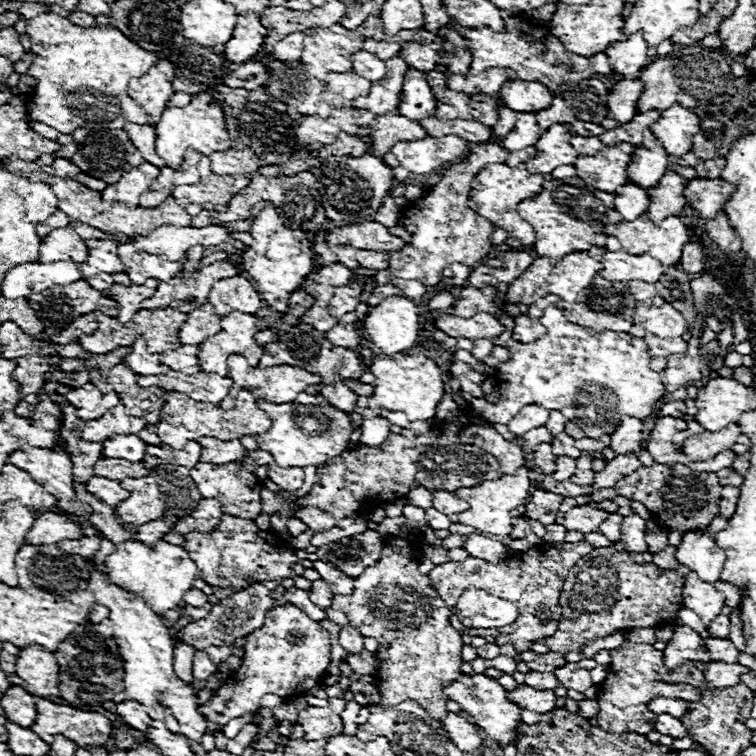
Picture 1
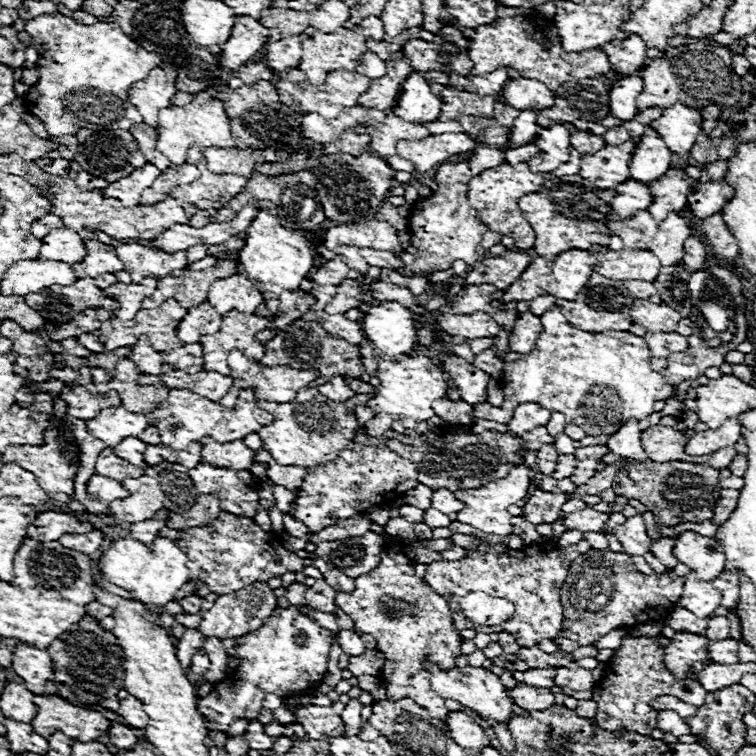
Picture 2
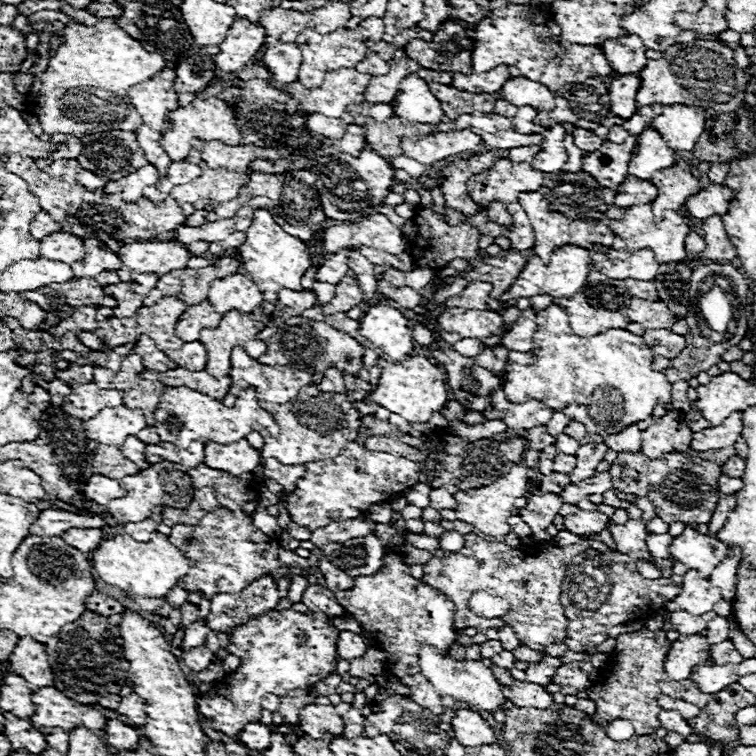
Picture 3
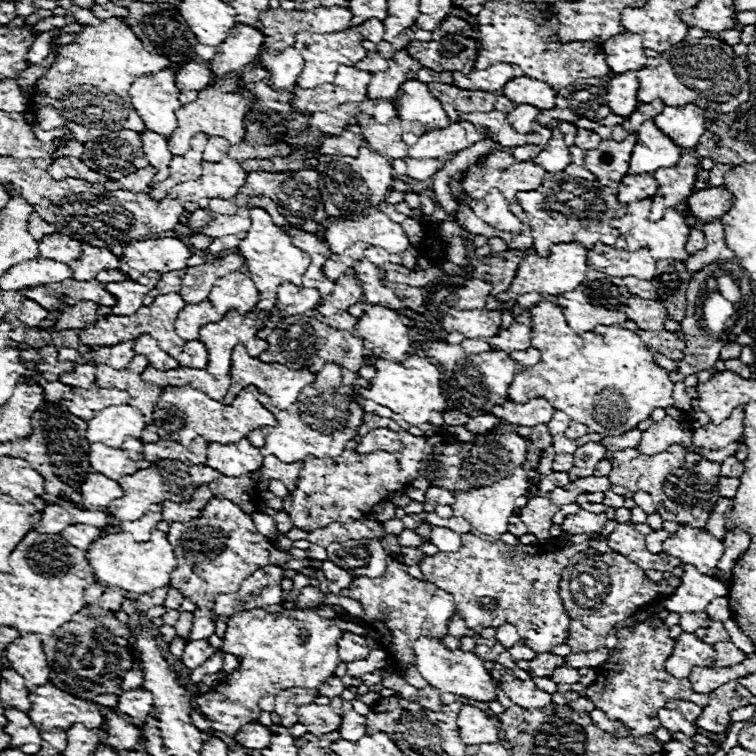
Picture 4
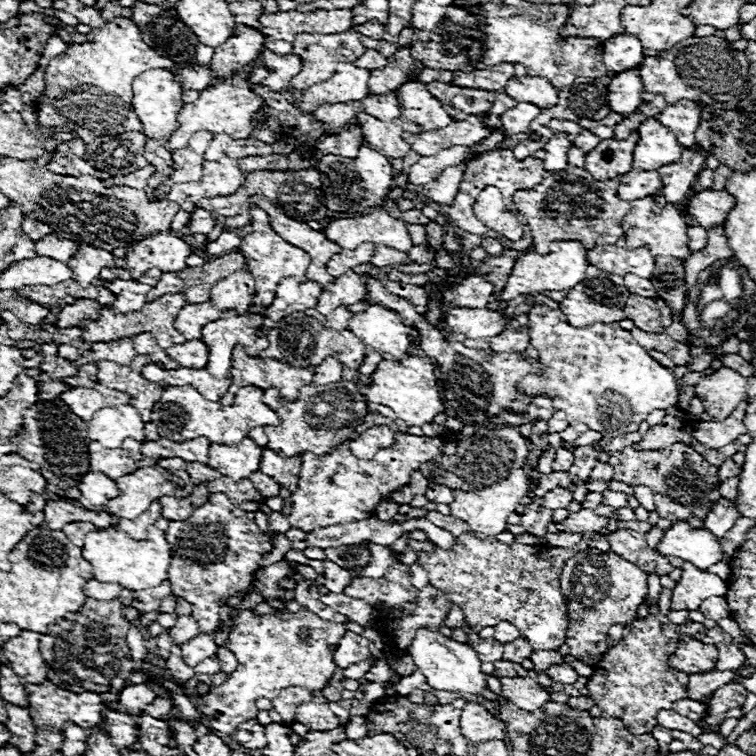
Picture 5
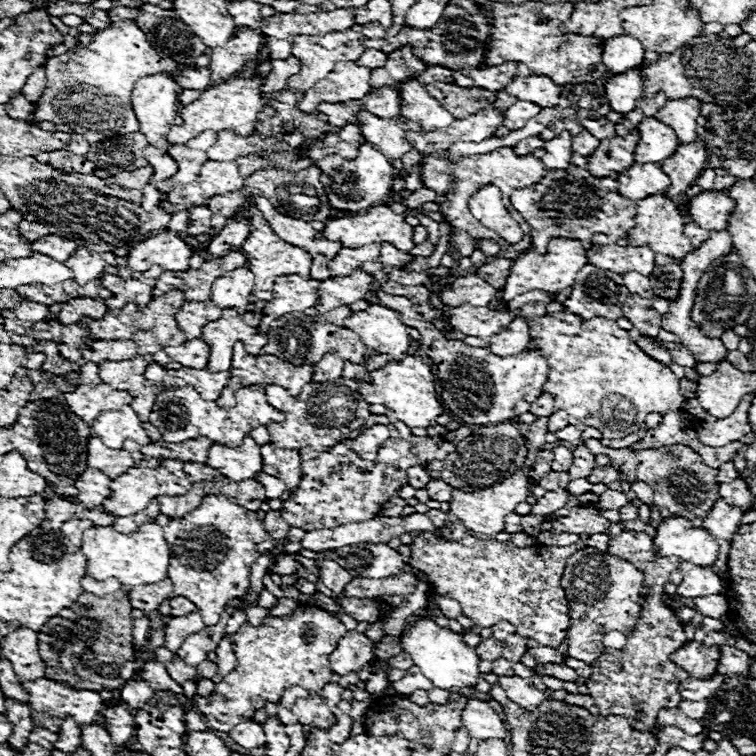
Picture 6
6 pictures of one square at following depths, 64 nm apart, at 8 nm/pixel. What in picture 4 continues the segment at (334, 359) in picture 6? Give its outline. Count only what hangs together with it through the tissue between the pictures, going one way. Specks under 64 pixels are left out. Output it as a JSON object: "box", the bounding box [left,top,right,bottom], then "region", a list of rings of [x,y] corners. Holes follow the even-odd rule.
{"box":[314,364,342,390],"region":[[[326,364],[326,368],[322,368],[318,374],[316,374],[316,380],[314,380],[314,388],[322,390],[322,388],[338,388],[342,386],[342,376],[340,376],[340,366],[336,364]]]}

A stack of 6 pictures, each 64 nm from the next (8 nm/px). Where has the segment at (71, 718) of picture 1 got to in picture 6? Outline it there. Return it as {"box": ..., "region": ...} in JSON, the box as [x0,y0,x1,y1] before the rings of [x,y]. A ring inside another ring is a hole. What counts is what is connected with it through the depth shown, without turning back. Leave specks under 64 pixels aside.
{"box":[22,678,104,733],"region":[[[42,678],[42,680],[36,680],[36,682],[22,682],[22,686],[28,692],[28,704],[31,708],[34,724],[42,725],[38,727],[46,728],[54,733],[59,731],[62,721],[64,718],[68,718],[68,716],[72,716],[78,726],[96,722],[96,718],[100,716],[100,710],[104,706],[104,700],[100,698],[98,692],[92,692],[92,690],[74,690],[74,688],[68,688],[64,684],[52,682],[48,678]]]}

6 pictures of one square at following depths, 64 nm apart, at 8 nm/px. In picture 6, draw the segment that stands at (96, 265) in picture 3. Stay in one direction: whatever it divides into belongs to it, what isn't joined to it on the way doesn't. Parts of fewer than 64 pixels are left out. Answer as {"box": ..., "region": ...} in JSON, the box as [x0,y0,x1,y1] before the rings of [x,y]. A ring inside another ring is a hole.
{"box":[64,246,116,286],"region":[[[80,246],[78,252],[74,252],[74,256],[70,256],[64,264],[74,272],[74,282],[78,282],[80,286],[86,286],[90,280],[100,278],[104,266],[116,266],[114,260],[116,256],[112,252],[104,252],[102,256],[94,250]]]}

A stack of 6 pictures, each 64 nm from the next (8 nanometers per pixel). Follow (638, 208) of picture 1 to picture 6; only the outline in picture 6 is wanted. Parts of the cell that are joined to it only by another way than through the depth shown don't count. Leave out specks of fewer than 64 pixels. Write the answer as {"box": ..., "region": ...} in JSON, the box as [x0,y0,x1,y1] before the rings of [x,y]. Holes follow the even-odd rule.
{"box":[618,164,670,200],"region":[[[634,164],[618,176],[618,192],[630,200],[642,200],[654,194],[664,194],[670,178],[658,164]]]}

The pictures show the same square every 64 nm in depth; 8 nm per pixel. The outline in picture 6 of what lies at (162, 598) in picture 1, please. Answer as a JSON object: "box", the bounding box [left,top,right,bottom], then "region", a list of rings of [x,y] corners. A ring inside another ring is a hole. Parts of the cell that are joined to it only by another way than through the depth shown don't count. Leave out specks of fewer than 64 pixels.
{"box":[80,524,170,586],"region":[[[144,524],[134,536],[116,532],[114,528],[94,526],[84,532],[80,548],[88,560],[86,570],[96,580],[116,578],[124,586],[144,586],[144,584],[158,584],[168,576],[170,548],[158,524]]]}

